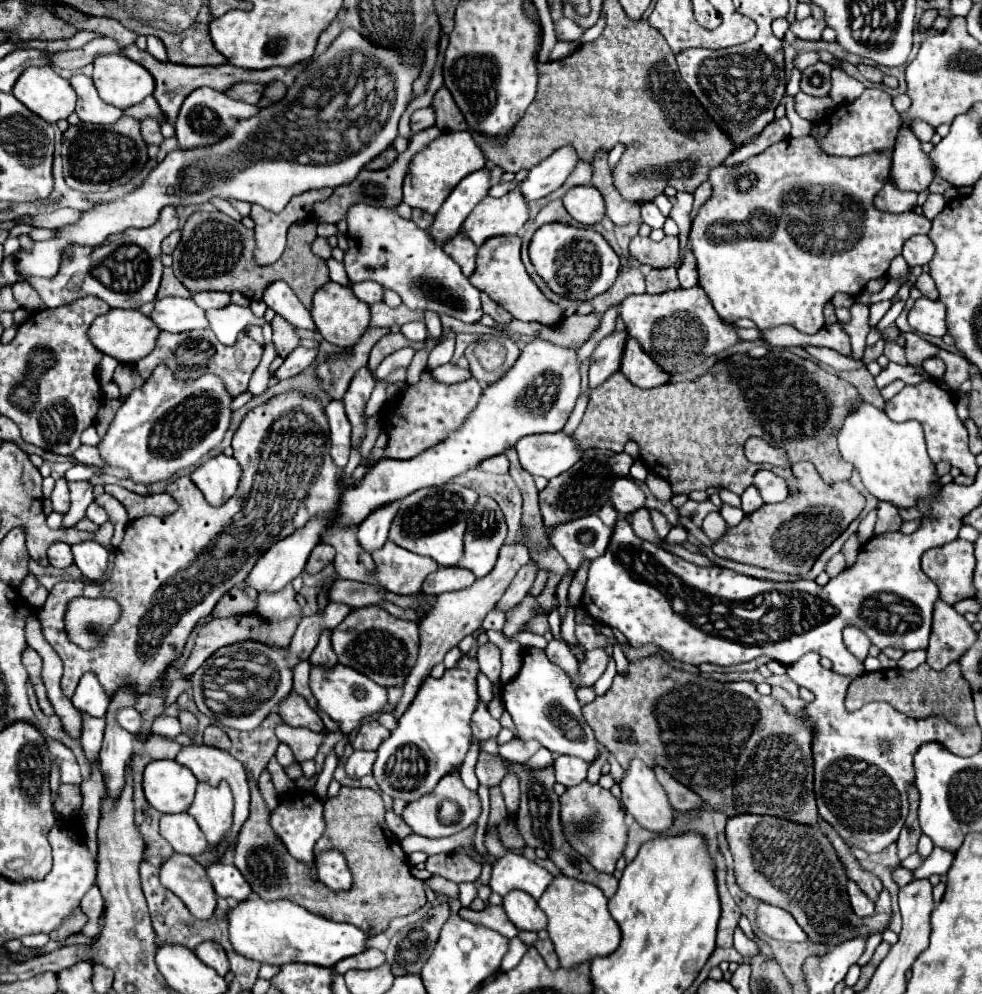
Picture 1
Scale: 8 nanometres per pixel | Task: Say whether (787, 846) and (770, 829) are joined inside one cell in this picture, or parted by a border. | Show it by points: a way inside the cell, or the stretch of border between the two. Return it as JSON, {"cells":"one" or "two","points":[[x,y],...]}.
{"cells":"one","points":[[783,850],[777,838]]}

